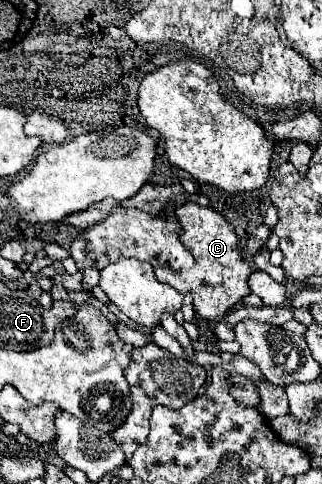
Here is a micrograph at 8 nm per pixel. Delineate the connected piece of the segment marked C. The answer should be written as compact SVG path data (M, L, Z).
M185 203L185 205L177 207L175 215L183 227L181 239L191 249L191 253L195 257L195 265L191 269L183 269L183 271L157 269L155 277L161 283L167 283L181 293L189 291L193 295L193 305L195 305L195 311L199 317L219 319L235 303L239 303L243 297L247 297L251 293L251 289L247 285L251 267L239 251L239 237L227 219L223 219L219 213L199 207L195 203Z

